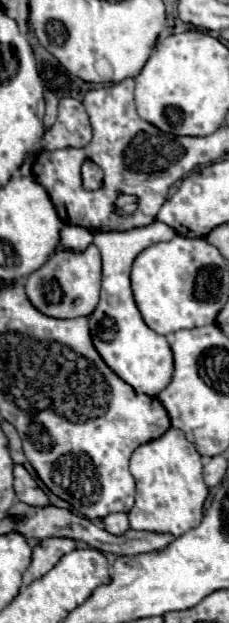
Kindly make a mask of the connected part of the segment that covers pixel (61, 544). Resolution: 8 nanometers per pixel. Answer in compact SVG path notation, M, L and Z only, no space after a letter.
M47 538L33 548L33 562L23 574L23 586L47 574L67 552L73 552L75 542L71 538Z

